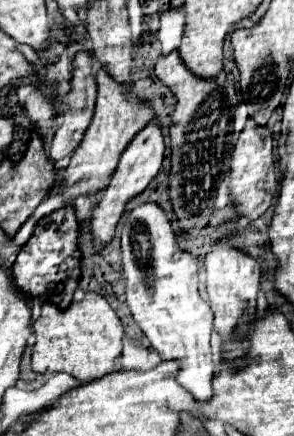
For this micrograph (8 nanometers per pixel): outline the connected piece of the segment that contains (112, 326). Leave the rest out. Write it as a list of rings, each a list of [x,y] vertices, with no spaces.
[[[87,292],[81,302],[73,302],[67,310],[45,302],[33,330],[37,336],[31,360],[33,372],[67,372],[79,382],[89,382],[119,368],[115,360],[123,348],[123,324],[109,302],[95,292]]]

